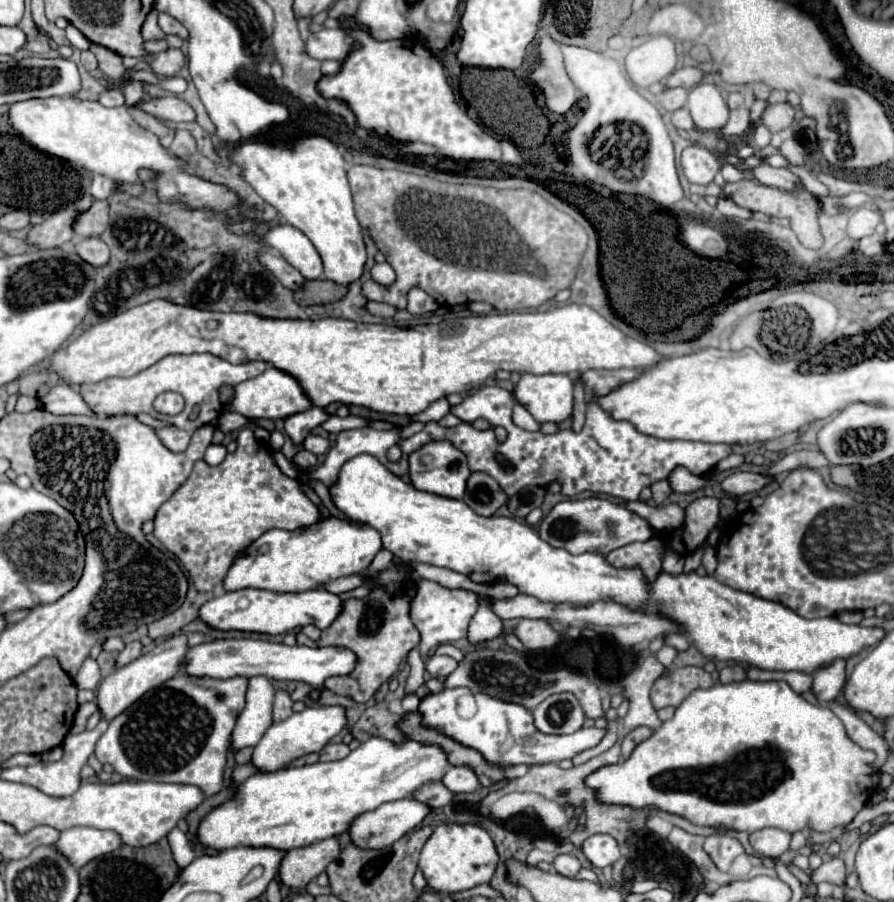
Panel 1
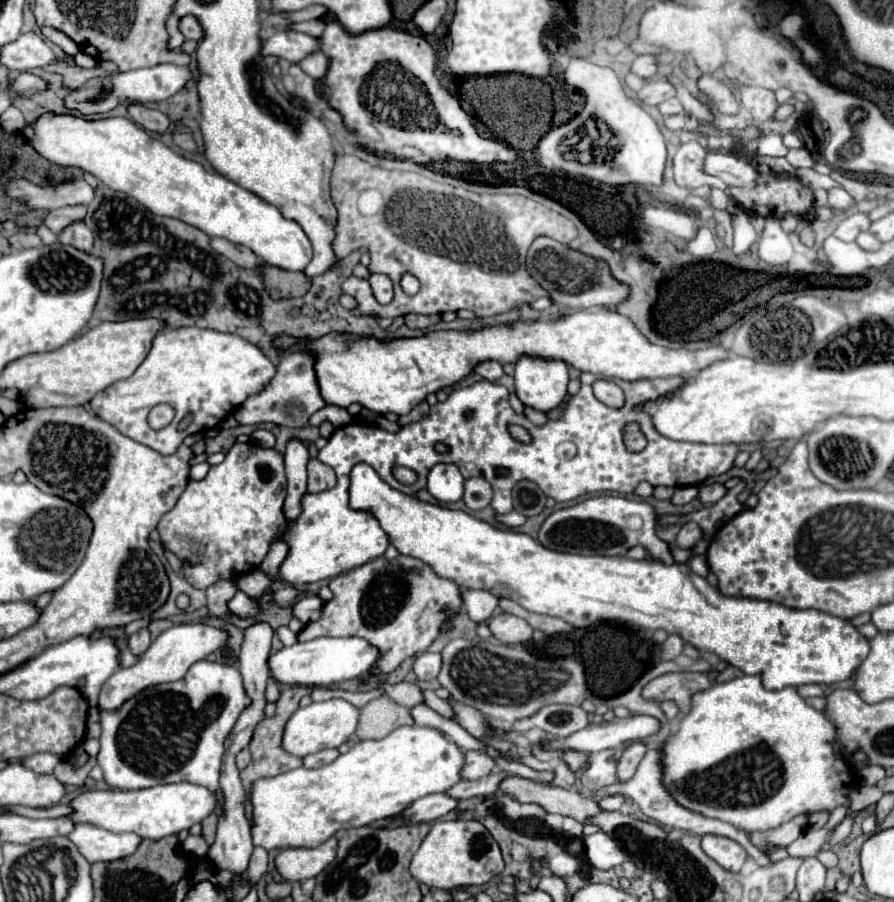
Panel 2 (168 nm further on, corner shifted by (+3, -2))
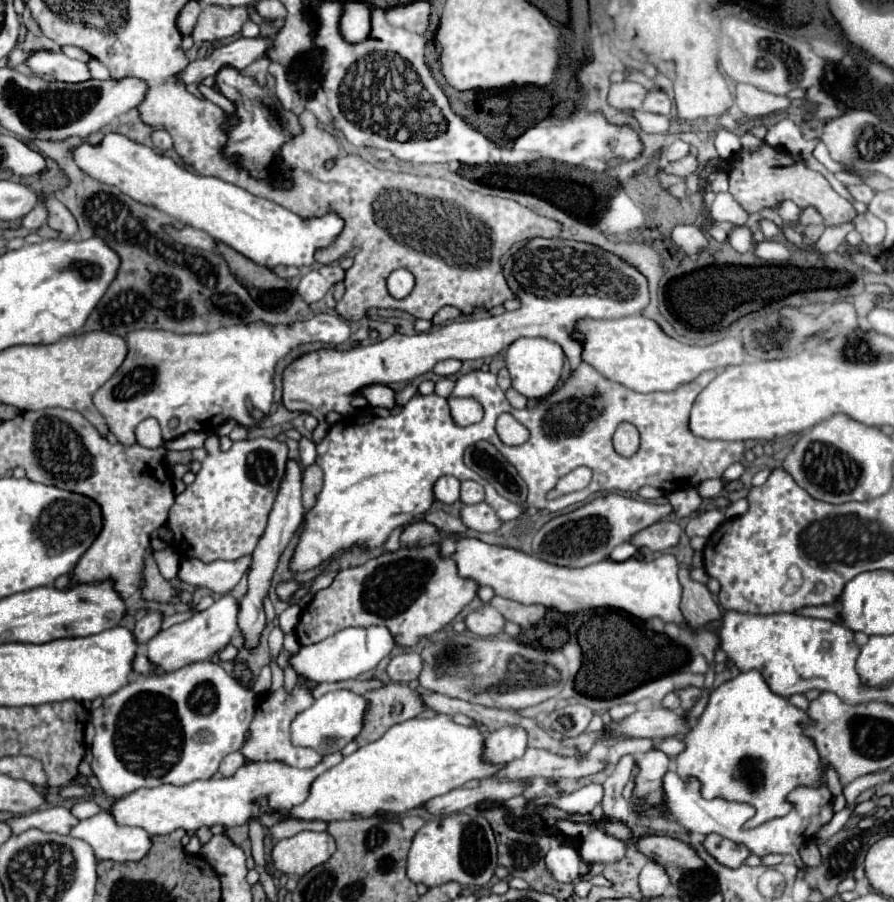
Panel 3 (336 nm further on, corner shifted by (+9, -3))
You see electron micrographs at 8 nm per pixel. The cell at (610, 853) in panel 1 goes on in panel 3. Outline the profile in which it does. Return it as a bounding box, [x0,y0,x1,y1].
[579,829,625,863]

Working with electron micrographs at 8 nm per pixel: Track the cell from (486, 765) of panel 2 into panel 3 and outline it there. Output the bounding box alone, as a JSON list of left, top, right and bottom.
[485,725,527,763]

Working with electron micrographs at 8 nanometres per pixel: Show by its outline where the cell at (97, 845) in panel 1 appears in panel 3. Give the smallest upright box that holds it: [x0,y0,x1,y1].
[71,811,151,861]

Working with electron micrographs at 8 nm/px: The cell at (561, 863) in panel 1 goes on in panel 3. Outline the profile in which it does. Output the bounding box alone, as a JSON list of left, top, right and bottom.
[545,845,583,883]

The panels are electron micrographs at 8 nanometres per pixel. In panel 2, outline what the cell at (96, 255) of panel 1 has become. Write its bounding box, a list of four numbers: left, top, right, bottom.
[59,222,93,254]

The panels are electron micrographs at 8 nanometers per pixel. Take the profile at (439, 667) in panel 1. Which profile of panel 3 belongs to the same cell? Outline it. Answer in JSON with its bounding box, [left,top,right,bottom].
[387,653,421,683]

